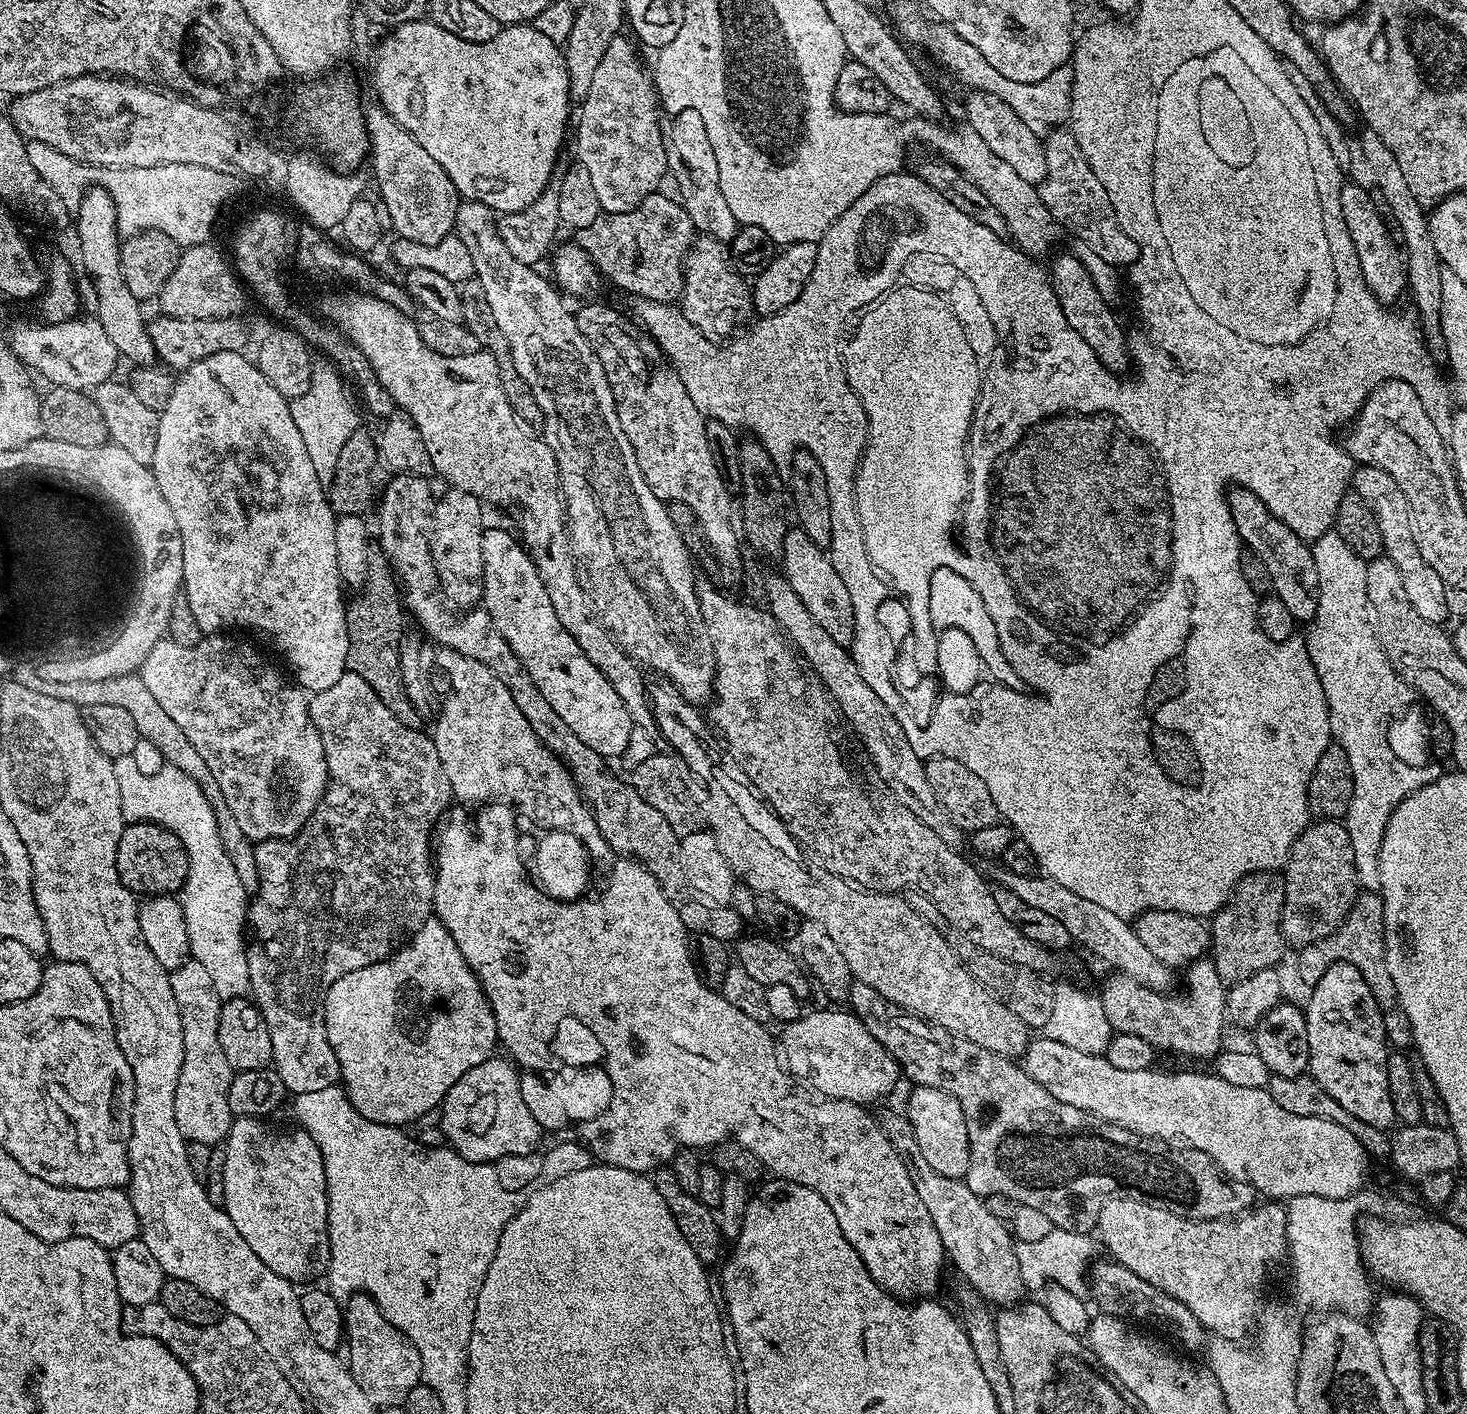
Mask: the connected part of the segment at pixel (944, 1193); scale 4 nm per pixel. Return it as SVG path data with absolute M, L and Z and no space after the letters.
M903 1111L888 1112L879 1117L880 1128L890 1138L890 1146L894 1146L894 1154L902 1158L906 1170L910 1174L910 1182L914 1182L914 1190L918 1198L922 1198L922 1206L930 1214L934 1222L934 1230L938 1230L938 1238L942 1238L944 1255L961 1272L963 1283L968 1284L985 1301L992 1306L1012 1306L1025 1295L1022 1274L1018 1270L1016 1245L1009 1225L1004 1224L987 1208L985 1197L974 1194L963 1179L955 1175L939 1172L926 1162L922 1150L916 1141L914 1126L908 1121Z

